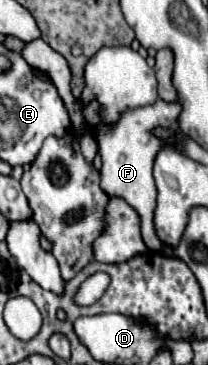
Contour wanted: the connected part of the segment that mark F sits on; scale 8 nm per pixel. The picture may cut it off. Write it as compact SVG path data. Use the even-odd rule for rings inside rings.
M95 99L87 105L83 105L83 119L93 129L93 135L99 145L99 155L103 159L101 189L109 197L125 199L139 213L141 235L143 235L145 245L151 251L163 249L163 243L159 241L159 237L155 235L155 229L153 229L153 211L155 211L155 195L157 195L155 181L153 181L153 163L155 163L157 151L161 151L161 147L175 147L183 139L187 139L187 135L181 131L181 127L177 127L179 115L181 115L181 105L177 101L165 103L163 99L157 99L151 105L127 109L119 115L119 119L115 123L107 123L107 121L103 121L101 107ZM157 127L163 127L165 131L169 131L171 137L169 139L157 137L155 135Z

